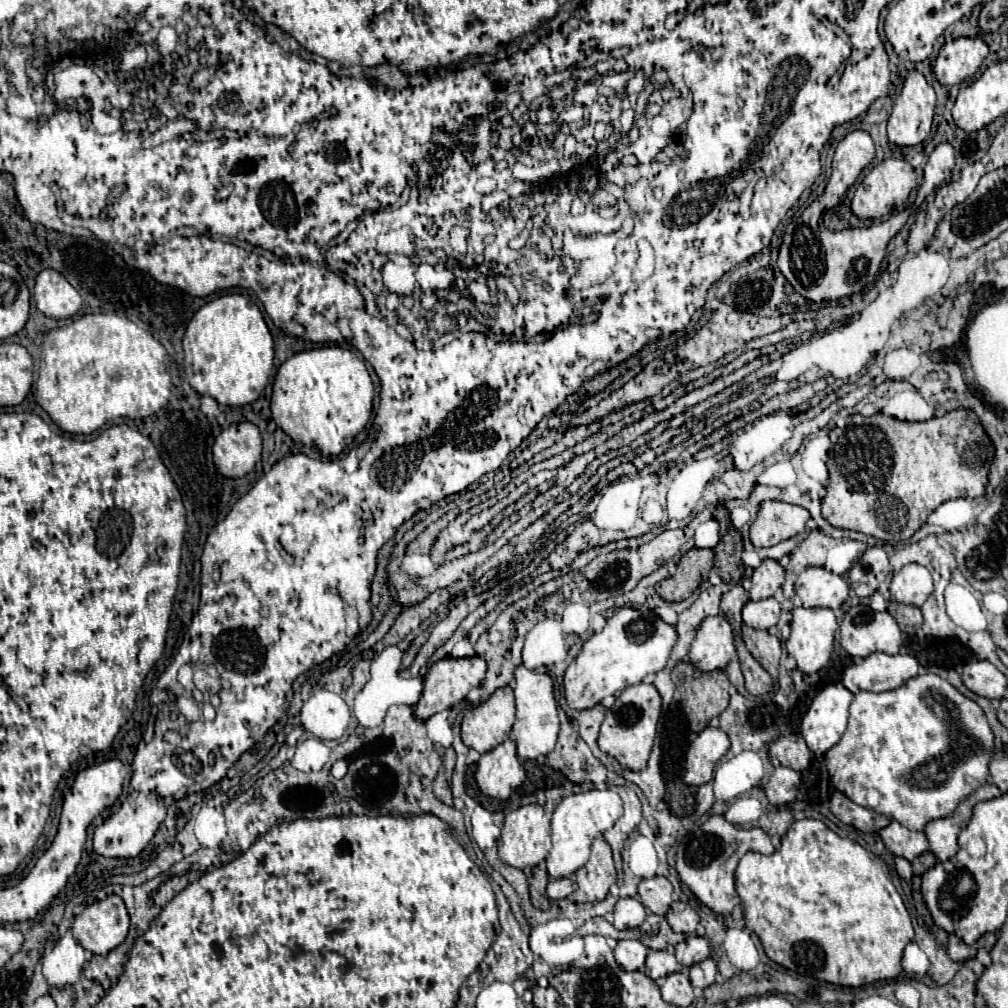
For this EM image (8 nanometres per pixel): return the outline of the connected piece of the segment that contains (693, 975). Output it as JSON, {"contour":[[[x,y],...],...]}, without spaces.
{"contour":[[[703,959],[695,965],[689,967],[689,979],[691,979],[691,985],[693,987],[699,987],[699,989],[705,989],[709,985],[715,983],[715,975],[717,975],[717,965],[713,959]]]}

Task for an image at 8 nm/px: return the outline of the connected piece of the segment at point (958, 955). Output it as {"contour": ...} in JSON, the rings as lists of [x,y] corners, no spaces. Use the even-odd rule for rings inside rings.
{"contour":[[[949,935],[947,953],[949,953],[949,957],[951,957],[953,961],[961,961],[961,963],[963,963],[963,961],[967,961],[967,959],[975,957],[977,949],[979,949],[979,943],[967,945],[967,943],[963,943],[959,937],[955,937],[955,935]]]}

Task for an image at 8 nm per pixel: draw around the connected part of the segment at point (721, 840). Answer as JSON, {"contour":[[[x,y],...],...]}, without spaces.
{"contour":[[[711,815],[701,827],[693,829],[679,843],[677,873],[701,903],[705,903],[719,915],[729,915],[739,903],[739,897],[735,893],[735,867],[741,855],[745,855],[749,849],[759,849],[759,853],[763,855],[771,855],[775,851],[771,837],[763,829],[741,829],[725,821],[723,815]]]}

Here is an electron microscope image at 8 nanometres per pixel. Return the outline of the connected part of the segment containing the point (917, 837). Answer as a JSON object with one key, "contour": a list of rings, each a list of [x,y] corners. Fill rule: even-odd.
{"contour":[[[891,821],[885,829],[879,831],[883,845],[889,853],[913,861],[915,857],[929,851],[929,843],[923,831],[911,831],[897,821]]]}

